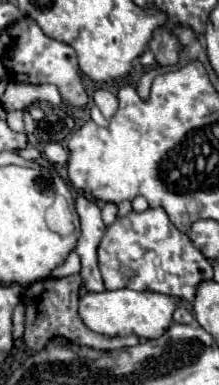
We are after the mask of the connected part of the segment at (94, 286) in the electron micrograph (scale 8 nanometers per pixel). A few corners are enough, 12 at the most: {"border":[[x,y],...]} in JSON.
{"border":[[77,196],[81,236],[75,252],[81,258],[83,286],[103,292],[97,268],[97,246],[105,224],[99,206]]}

